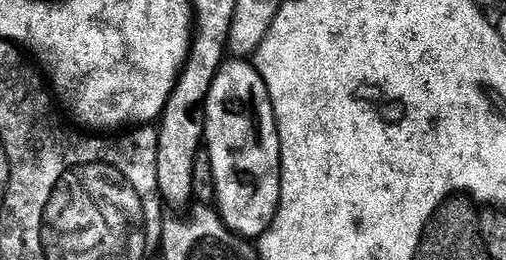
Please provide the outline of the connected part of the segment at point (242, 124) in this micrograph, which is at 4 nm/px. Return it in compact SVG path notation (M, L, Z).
M223 61L212 80L204 107L204 154L210 163L210 171L214 177L214 202L218 217L234 234L239 234L247 240L257 240L269 230L278 211L282 187L280 173L282 157L278 139L278 121L274 118L274 109L270 107L266 85L257 69L246 62L249 61Z

